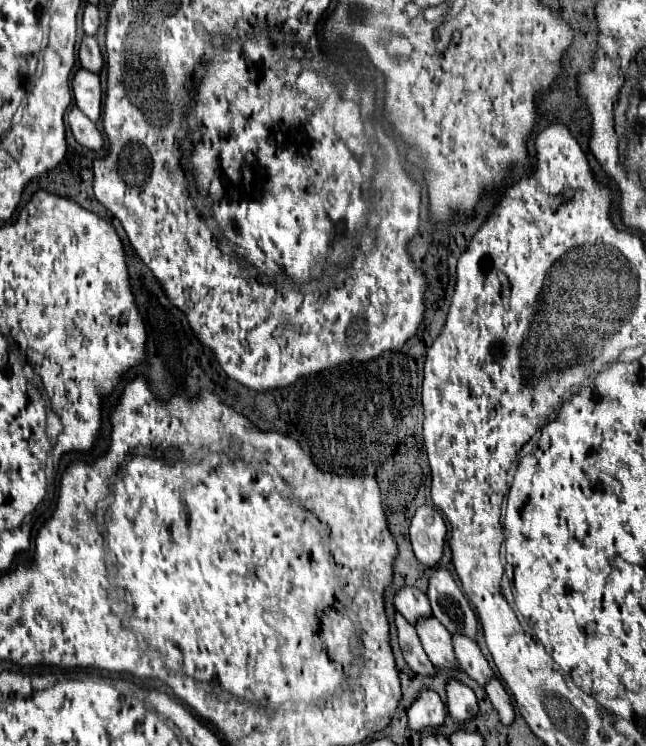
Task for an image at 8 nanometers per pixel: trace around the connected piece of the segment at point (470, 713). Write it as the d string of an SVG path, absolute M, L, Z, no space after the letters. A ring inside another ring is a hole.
M449 680L447 682L447 710L449 710L451 718L459 724L473 720L479 712L473 690L457 680Z

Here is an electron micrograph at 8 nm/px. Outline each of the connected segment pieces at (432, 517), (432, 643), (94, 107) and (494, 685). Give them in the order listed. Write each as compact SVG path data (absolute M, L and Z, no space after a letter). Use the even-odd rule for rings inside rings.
M421 506L411 520L409 534L417 560L425 568L437 568L447 544L447 526L443 516L431 506Z
M433 616L427 618L427 622L419 622L417 634L421 638L421 644L433 662L435 668L439 670L459 670L459 662L453 650L453 640L451 634L441 622L437 622Z
M79 70L73 78L73 94L75 104L83 114L87 114L93 122L101 118L101 80L97 74L89 70Z
M493 680L485 686L485 692L491 700L491 704L495 706L495 710L499 712L499 718L505 726L511 726L515 722L515 706L513 700L509 696L509 692L503 688L503 684L499 680Z

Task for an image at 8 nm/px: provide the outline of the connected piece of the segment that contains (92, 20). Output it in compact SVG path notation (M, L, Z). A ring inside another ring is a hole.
M87 4L85 12L83 12L83 30L89 36L95 36L99 30L99 10L93 4Z

